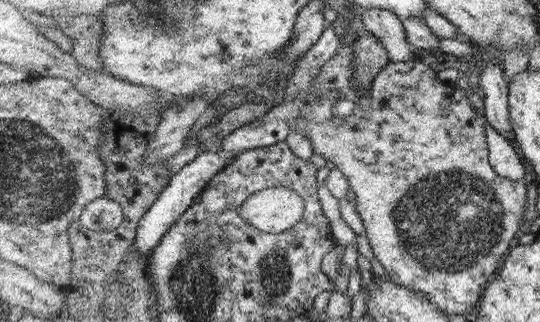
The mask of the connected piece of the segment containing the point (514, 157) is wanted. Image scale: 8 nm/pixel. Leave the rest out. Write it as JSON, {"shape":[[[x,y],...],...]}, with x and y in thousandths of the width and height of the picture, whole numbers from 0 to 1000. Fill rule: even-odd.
{"shape":[[[900,373],[900,435],[906,441],[906,500],[915,531],[948,565],[970,553],[970,509],[963,484],[956,478],[956,466],[944,453],[941,435],[922,419],[922,404],[911,401],[904,373]]]}

